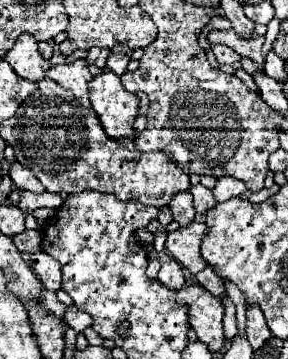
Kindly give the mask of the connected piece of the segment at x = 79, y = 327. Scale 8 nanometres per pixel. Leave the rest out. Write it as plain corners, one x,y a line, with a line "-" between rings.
75,305
67,307
67,311
65,311
63,319
65,319
65,323
67,323
69,327
73,327
77,333
79,333
79,331
83,331
85,327
89,327
89,325
93,323
93,319
91,319
87,313
81,313

